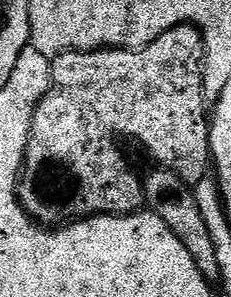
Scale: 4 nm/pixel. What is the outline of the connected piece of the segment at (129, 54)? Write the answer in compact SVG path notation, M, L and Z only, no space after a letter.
M195 25L168 29L144 49L73 51L60 53L51 62L50 91L36 108L18 182L20 203L33 221L45 227L63 227L86 217L137 212L144 205L144 186L141 178L132 174L116 142L119 137L137 141L159 168L176 173L190 186L209 176L212 144L208 138L210 117L204 114L204 37Z

